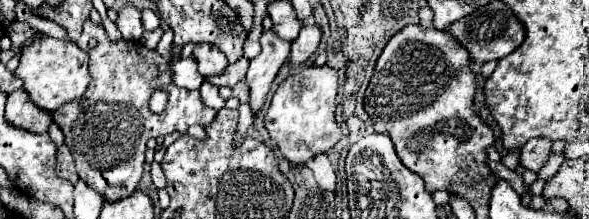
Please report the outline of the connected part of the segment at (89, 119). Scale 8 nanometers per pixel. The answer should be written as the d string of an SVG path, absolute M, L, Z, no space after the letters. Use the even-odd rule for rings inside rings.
M92 20L84 22L82 36L76 44L90 58L90 86L82 100L64 104L52 114L52 118L64 132L80 180L102 194L106 202L114 202L126 198L138 188L144 166L144 150L150 138L158 138L160 134L166 136L172 132L186 134L186 130L194 124L208 126L216 118L216 110L202 102L198 90L186 90L172 84L170 62L180 58L180 46L172 46L172 56L164 58L156 50L148 50L136 42L110 42L104 26L96 26ZM90 38L98 42L94 48L88 46ZM154 90L168 92L168 104L160 114L154 114L148 106Z

